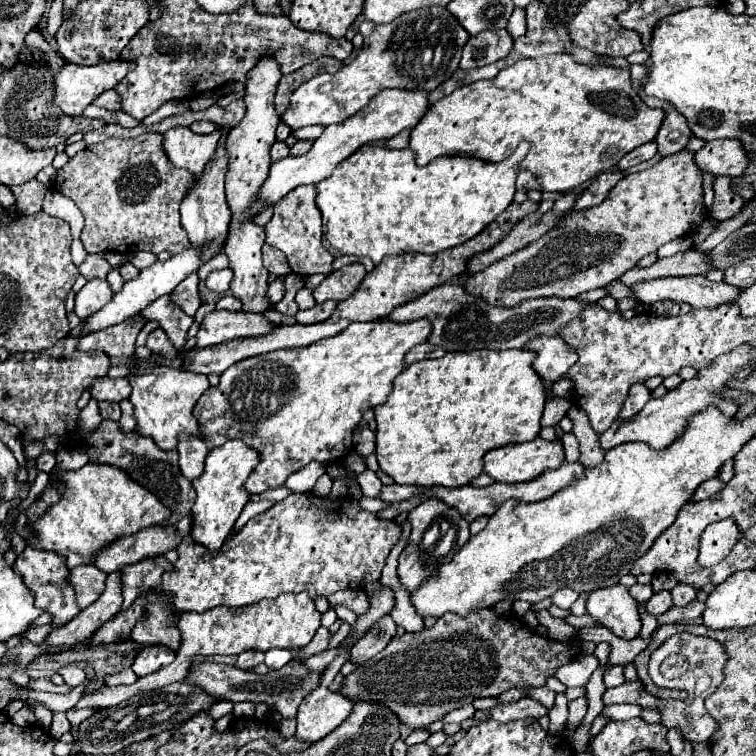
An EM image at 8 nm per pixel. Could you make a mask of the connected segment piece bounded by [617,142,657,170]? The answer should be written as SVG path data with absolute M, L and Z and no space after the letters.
M647 142L647 144L643 144L643 146L637 146L635 150L631 150L629 154L625 154L625 156L619 160L617 168L619 168L619 170L629 170L631 166L635 166L635 164L639 164L639 162L643 162L643 160L653 158L655 152L657 152L657 144L655 144L655 142Z

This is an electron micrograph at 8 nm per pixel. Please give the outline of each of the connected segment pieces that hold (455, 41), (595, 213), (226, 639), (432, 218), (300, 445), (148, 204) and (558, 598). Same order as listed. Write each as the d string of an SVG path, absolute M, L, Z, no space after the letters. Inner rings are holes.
M441 6L411 10L387 24L375 24L365 20L361 22L359 32L363 34L365 44L357 58L351 60L351 64L345 64L335 74L319 74L303 82L289 96L289 106L281 116L281 122L285 126L297 130L311 124L339 124L365 108L367 102L385 88L431 92L439 84L449 80L459 68L461 50L469 40L469 34L457 22L457 18ZM425 46L433 48L431 64L425 64Z
M681 150L673 156L665 156L659 164L637 172L637 174L627 174L617 188L609 194L609 200L605 204L599 204L597 208L591 210L575 210L571 216L563 220L563 224L557 224L549 236L541 236L541 240L529 244L529 248L523 248L521 252L515 252L513 256L507 256L493 266L473 274L465 284L463 290L471 296L483 298L491 306L519 306L523 300L531 298L547 298L547 296L557 296L557 298L575 298L583 292L595 290L595 288L605 288L611 280L621 278L627 270L637 266L637 262L651 254L657 252L659 246L693 234L695 228L705 220L705 206L703 206L703 174L693 164L693 152Z
M307 592L299 594L289 594L289 596L279 596L277 600L261 600L251 606L243 608L227 608L227 606L217 606L213 610L207 610L203 614L199 612L183 612L179 616L179 630L181 630L181 648L177 652L177 658L173 664L167 668L161 668L155 674L149 674L145 678L139 678L131 686L101 686L93 694L83 694L79 704L75 708L109 708L117 706L123 700L129 700L131 696L153 690L153 688L163 688L173 682L181 682L187 674L189 668L195 662L195 656L231 656L231 654L241 654L245 650L261 650L267 652L271 648L295 648L295 646L305 646L311 642L313 634L321 626L321 614L317 612L315 604L309 600Z
M369 144L361 146L347 160L337 164L329 178L315 186L317 206L323 214L325 248L333 256L367 256L373 260L373 264L379 264L385 256L391 254L437 254L455 248L477 236L513 202L515 178L525 154L525 148L517 148L509 158L501 162L473 160L469 156L443 156L421 168L415 164L415 154L409 150L391 150L385 146Z
M391 320L349 324L341 336L335 336L333 340L321 340L321 344L313 344L313 348L297 348L297 352L269 352L239 360L221 374L221 380L215 388L209 388L197 400L193 416L197 416L199 422L199 438L205 438L211 446L223 446L227 440L239 438L259 452L261 466L257 466L245 480L249 494L261 494L267 488L283 486L293 472L301 470L311 460L335 464L353 452L353 428L363 418L367 408L387 400L389 392L393 390L395 376L405 368L405 352L409 352L415 344L425 342L429 330L429 320L415 320L409 324L397 324Z
M143 134L137 138L121 140L109 138L99 144L91 144L69 162L57 170L53 180L53 190L71 198L85 216L85 228L81 232L81 242L89 254L99 252L119 252L135 254L137 250L147 250L153 254L159 252L183 252L191 246L185 228L181 226L179 204L189 190L193 174L185 168L175 168L169 164L165 152L161 150L161 134Z
M563 588L563 590L559 590L557 594L553 594L553 604L557 604L557 606L561 606L561 608L571 608L571 604L577 600L577 592L575 590L571 590L571 588Z

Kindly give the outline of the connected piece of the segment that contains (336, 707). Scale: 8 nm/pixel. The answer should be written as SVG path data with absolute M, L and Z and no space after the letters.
M335 605L331 606L337 616L339 618L343 618L347 624L349 624L349 636L339 644L339 648L337 648L337 656L335 656L335 660L329 664L329 668L325 670L325 676L323 676L323 682L321 682L321 688L317 688L317 692L313 692L313 694L309 694L303 702L301 702L301 706L299 706L299 712L297 712L297 736L299 738L303 738L303 740L309 740L309 742L317 742L317 740L321 740L321 738L325 738L329 732L333 732L343 720L347 720L347 716L351 714L351 710L353 710L353 700L349 700L347 696L341 696L341 694L335 694L335 692L331 692L327 686L333 682L333 678L337 676L337 672L341 670L341 666L349 660L349 654L347 654L347 650L349 650L349 646L353 644L353 630L355 630L355 622L357 622L357 614L355 612L351 612L347 606L344 605Z

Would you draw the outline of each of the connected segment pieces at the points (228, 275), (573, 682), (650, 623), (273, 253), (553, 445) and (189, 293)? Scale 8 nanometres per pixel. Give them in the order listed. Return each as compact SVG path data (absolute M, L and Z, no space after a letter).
M223 268L223 270L215 270L209 274L209 278L205 280L205 286L213 292L227 292L229 290L229 282L233 278L233 270L231 268Z
M579 654L575 662L561 666L555 672L555 678L559 682L563 682L565 686L585 688L587 682L589 682L589 676L595 672L597 666L599 666L599 662L597 662L597 658L593 654L589 654L589 656L587 654Z
M638 602L637 604L638 612L642 621L641 637L647 638L651 636L654 630L657 628L658 626L657 620L655 616L645 613L646 612L645 602Z
M269 244L263 246L263 266L271 272L271 274L277 274L277 276L283 276L283 274L289 274L289 266L287 266L287 260L285 260L285 254Z
M535 438L531 442L523 442L523 444L507 444L495 450L489 450L483 456L485 468L483 472L487 472L491 478L495 478L497 482L529 482L537 476L541 476L545 470L555 470L563 464L565 456L563 456L563 444L559 440L543 440L543 438Z
M197 274L193 276L187 276L175 290L171 296L173 304L177 304L185 314L189 314L191 318L194 318L197 308L201 306L199 302L199 278Z

